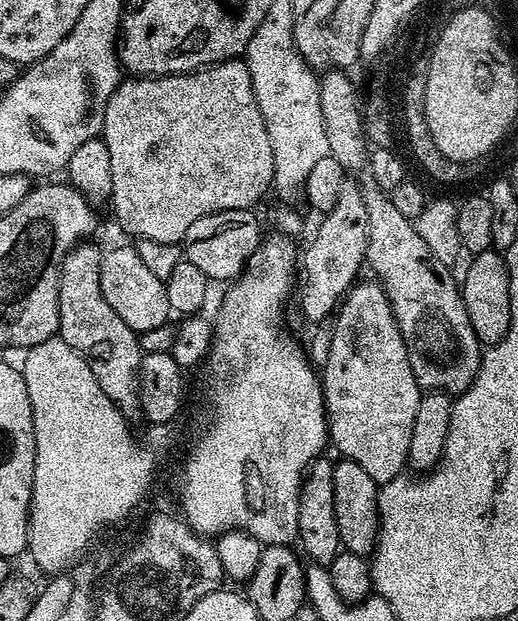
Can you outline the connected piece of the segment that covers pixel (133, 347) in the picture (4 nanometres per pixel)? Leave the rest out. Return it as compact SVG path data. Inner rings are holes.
M84 244L79 248L73 249L60 266L60 283L58 284L58 316L60 317L60 332L58 336L62 340L66 340L66 344L70 344L70 348L74 348L74 352L78 352L78 356L82 356L86 360L86 364L90 364L90 372L94 372L94 380L98 380L98 388L102 388L102 392L106 392L106 396L110 396L110 400L122 411L129 423L136 424L136 421L141 421L142 418L140 413L140 359L142 357L140 339L137 331L132 330L130 324L126 324L126 320L122 320L122 316L118 316L118 312L114 312L114 308L110 308L110 304L106 304L106 296L102 296L102 284L100 283L102 250L101 247L98 248L96 246L88 245L92 244Z

